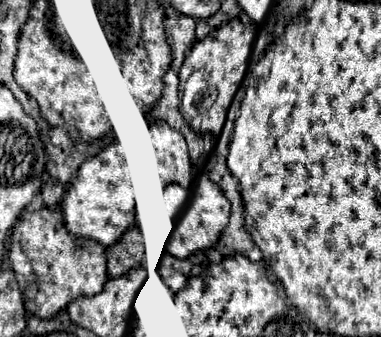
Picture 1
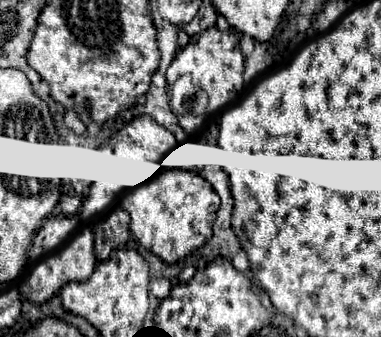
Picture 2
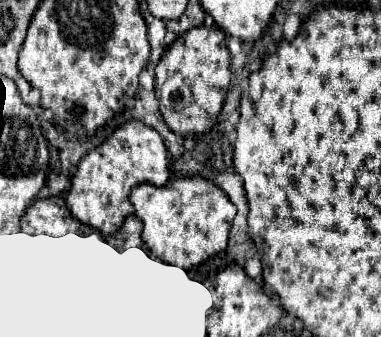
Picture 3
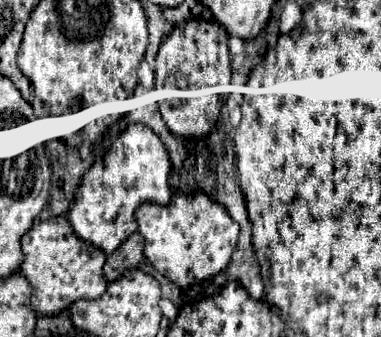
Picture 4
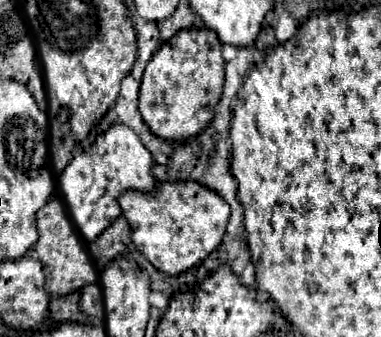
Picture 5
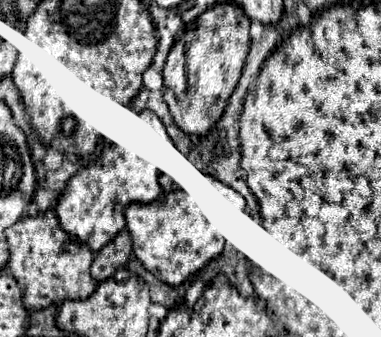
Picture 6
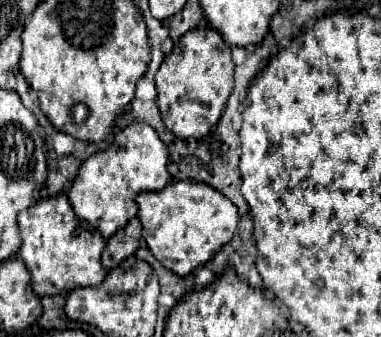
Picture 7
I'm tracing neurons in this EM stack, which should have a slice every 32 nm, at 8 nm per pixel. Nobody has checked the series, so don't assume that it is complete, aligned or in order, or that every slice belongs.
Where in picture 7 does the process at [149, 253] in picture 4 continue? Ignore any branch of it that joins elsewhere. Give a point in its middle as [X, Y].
[183, 225]

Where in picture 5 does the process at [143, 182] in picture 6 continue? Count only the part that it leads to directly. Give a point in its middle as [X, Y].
[85, 196]

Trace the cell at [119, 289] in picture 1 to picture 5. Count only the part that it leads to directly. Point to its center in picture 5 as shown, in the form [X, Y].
[114, 309]

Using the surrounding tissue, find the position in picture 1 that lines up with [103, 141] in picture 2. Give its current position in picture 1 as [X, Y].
[92, 157]

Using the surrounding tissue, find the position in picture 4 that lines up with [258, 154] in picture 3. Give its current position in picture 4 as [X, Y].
[259, 161]

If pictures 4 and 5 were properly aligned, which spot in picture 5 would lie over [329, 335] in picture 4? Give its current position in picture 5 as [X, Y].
[321, 330]

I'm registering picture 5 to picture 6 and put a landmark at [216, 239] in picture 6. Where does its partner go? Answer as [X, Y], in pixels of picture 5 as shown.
[217, 228]

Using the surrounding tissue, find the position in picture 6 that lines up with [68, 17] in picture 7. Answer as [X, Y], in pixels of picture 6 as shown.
[71, 13]

